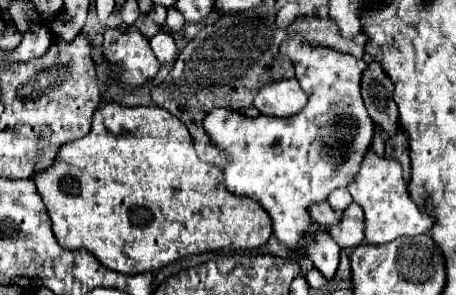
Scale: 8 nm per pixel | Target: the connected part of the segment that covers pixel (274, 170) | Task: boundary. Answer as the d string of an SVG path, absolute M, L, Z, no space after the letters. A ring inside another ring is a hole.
M300 35L286 37L280 45L280 53L294 63L296 79L308 95L306 107L290 117L260 115L256 119L246 117L238 111L230 111L230 109L212 109L204 117L204 129L212 145L216 145L222 153L230 157L222 169L226 189L234 195L242 195L242 197L250 197L258 201L272 217L274 235L278 237L278 241L292 255L310 259L312 265L326 279L332 279L338 269L340 247L328 235L324 227L312 221L310 205L324 203L326 197L334 189L346 187L354 179L354 173L358 173L358 165L362 163L362 157L370 151L372 137L374 137L374 123L370 115L366 113L366 107L360 95L360 77L362 77L362 71L366 69L366 63L362 59L356 59L354 55L340 53L330 47L320 47L320 45L314 47L310 45L310 41Z

